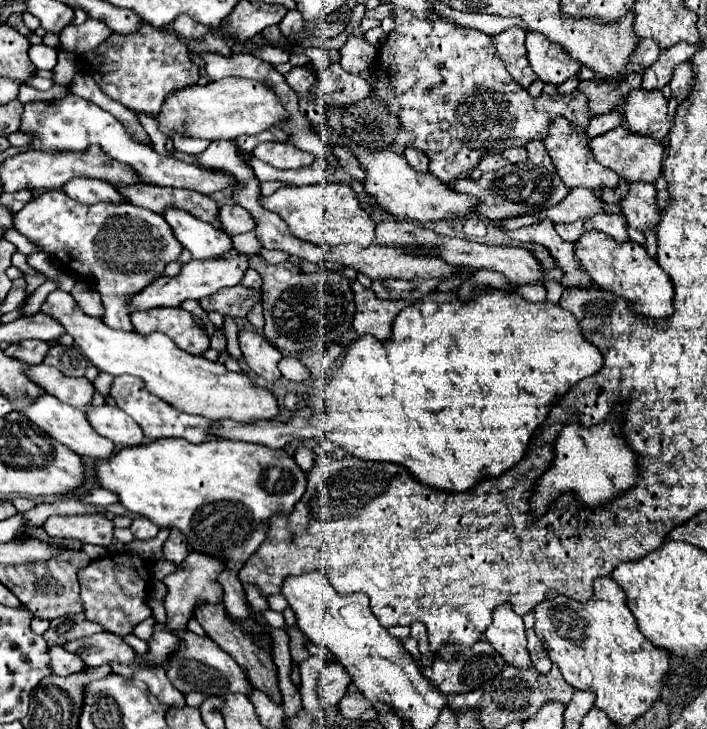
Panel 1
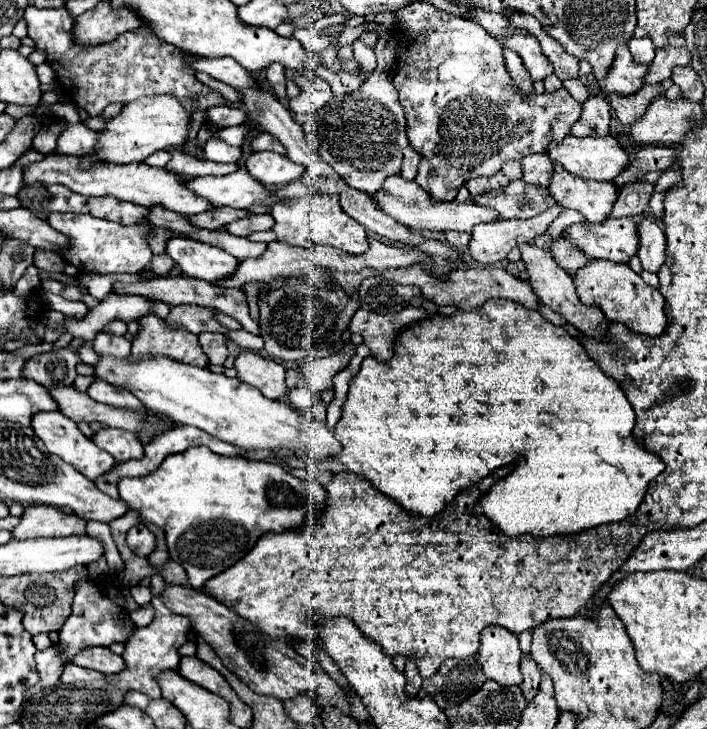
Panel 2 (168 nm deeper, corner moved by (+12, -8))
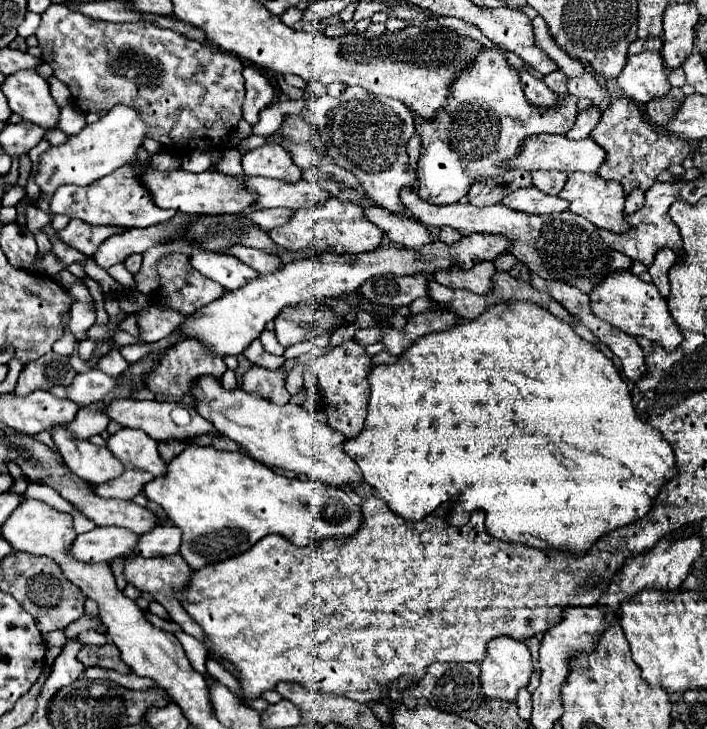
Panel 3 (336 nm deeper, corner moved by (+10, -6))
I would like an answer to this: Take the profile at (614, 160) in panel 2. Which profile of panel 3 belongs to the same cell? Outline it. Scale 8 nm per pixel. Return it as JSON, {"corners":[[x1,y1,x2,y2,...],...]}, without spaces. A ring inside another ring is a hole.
{"corners":[[534,136,526,140,522,146,522,154,514,162,508,162,506,168,522,168,522,170,562,170,562,172,586,172,596,174,598,168,606,162,606,150,596,144,592,138,584,140,568,140,566,136]]}

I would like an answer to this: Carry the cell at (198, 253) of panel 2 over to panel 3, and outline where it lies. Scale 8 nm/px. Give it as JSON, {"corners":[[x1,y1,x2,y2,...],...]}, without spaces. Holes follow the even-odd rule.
{"corners":[[190,250,190,264,196,266,200,274,224,286,224,290,236,290,258,276,256,270,250,270,244,262,230,254,208,252,208,250]]}

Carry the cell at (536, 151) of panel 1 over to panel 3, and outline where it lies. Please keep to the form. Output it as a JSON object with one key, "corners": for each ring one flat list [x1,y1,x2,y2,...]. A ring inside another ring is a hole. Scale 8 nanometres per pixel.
{"corners":[[536,170,530,174,532,174,532,184,546,194,558,194,562,190,562,186,566,184,566,172]]}

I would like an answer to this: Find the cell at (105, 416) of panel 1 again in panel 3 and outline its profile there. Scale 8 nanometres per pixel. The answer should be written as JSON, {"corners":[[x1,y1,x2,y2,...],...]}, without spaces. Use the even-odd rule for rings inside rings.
{"corners":[[122,428,106,440,106,446,126,468,142,468,154,476,162,476,166,472,166,464,160,460,156,440,142,430]]}

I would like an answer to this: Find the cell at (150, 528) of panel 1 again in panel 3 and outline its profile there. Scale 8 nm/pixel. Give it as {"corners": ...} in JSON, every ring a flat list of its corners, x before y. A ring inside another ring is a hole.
{"corners":[[172,524,166,526,154,526,154,530,144,532,138,536,134,554,142,558,156,558,156,556,168,556,176,554,180,546,180,530]]}

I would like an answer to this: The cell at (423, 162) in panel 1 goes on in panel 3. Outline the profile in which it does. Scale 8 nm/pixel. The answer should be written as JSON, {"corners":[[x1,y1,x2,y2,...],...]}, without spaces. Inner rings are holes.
{"corners":[[414,134,408,142,408,156,410,156,410,166,416,168,416,162,420,158,420,138,418,138,418,134]]}

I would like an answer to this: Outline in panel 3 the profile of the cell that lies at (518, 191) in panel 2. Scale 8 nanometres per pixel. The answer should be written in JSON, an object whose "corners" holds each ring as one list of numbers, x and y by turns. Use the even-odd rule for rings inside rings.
{"corners":[[534,186,514,190,500,204,508,206,512,210,518,210,518,212,526,212,526,214,556,214,556,212,564,212,568,208,566,200,562,200,558,196,548,196]]}

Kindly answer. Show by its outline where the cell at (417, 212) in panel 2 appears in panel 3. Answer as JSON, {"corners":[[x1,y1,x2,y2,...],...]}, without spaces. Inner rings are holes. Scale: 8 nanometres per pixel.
{"corners":[[402,188,400,200,406,206,406,212,424,226,434,226,434,228,450,226,450,228,456,228,464,236,474,234,474,232,502,234,514,240,514,244,510,246,510,252,518,256,530,268,530,272,536,272,542,278,558,278,558,280,570,282,572,286,580,288,586,294,606,274,614,270,628,270,632,266,630,258,626,258,624,254,618,254,616,250,610,250,600,240,594,224,590,224,586,218,576,216,568,210,556,216,530,216,524,212,510,210,502,204,494,204,486,208,478,208,472,204,434,206,434,204,422,202,422,198,418,196,414,188]]}

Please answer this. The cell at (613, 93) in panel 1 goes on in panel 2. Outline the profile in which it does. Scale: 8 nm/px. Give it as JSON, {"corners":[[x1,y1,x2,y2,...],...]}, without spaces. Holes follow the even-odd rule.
{"corners":[[646,84,642,90,638,90,632,96,606,94,606,98,610,100,618,120,628,126,634,124,644,114,644,110,648,110,648,104,652,104,652,100,660,94,662,94,662,84]]}

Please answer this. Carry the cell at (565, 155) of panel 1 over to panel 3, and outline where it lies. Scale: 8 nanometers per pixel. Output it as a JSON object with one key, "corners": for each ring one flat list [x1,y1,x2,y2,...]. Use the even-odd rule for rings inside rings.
{"corners":[[574,172,574,174,568,174,568,180,558,196,570,202,570,212,584,216,586,220,590,220,594,226,602,230,620,234,628,228,624,220,624,190,622,190,622,184,616,180,604,180,598,174,590,176,590,174]]}

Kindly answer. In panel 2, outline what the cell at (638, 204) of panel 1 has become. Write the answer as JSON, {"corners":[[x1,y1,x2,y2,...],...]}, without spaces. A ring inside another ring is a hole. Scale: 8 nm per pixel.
{"corners":[[644,218,644,222,638,226,638,236,640,236,638,258,642,260,642,268,652,274,658,274,660,266,666,260,664,230,656,224,654,218]]}

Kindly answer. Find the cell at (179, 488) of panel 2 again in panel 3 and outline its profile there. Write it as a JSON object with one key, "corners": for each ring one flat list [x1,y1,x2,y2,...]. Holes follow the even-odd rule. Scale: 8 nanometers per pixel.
{"corners":[[188,446,188,450,178,454,168,464,168,470,162,478,154,478,142,488,142,494,148,500,160,504,170,522,182,530,180,556,192,570,200,570,208,564,238,556,268,534,280,534,302,548,322,538,352,536,360,528,360,496,354,490,344,492,342,488,308,478,286,478,244,452,224,452,216,450,214,446]]}

